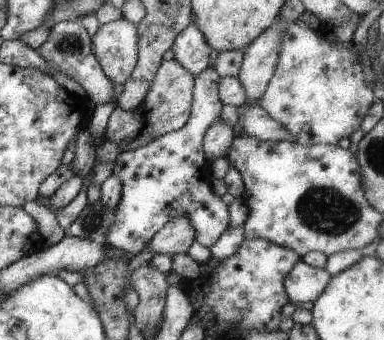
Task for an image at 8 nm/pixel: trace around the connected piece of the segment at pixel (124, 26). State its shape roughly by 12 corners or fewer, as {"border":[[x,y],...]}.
{"border":[[124,18],[100,25],[92,53],[113,84],[137,62],[136,27]]}

